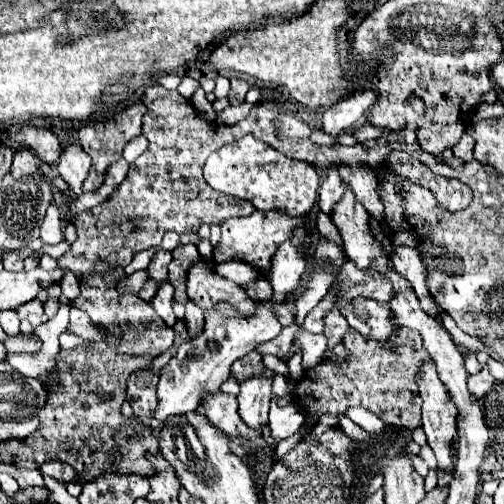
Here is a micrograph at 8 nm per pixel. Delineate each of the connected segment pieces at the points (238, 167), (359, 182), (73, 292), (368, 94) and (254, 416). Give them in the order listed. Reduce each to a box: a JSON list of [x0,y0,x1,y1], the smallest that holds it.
[[205,136,319,216],[339,168,383,224],[61,270,79,300],[323,90,377,136],[239,370,271,434]]

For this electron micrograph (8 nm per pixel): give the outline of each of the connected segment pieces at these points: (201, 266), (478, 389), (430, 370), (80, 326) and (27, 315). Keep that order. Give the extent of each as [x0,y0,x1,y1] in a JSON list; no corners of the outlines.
[[187,258,255,314],[467,366,495,396],[419,362,457,468],[67,307,101,340],[17,299,44,321]]

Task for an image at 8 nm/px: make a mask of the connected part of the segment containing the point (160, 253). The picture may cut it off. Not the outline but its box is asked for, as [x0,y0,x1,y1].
[149,250,171,282]

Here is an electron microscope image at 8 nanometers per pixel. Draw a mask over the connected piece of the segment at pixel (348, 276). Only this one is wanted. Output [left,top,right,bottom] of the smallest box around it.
[335,260,395,306]

